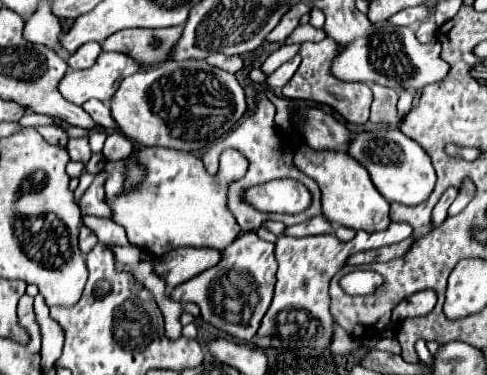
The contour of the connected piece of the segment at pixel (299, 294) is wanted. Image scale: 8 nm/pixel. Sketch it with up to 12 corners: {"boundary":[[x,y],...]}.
{"boundary":[[409,224],[275,242],[273,304],[255,346],[327,348],[329,280],[361,250],[401,242]]}

